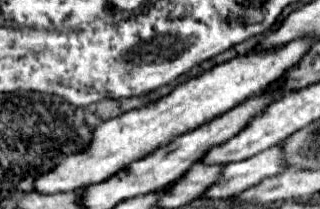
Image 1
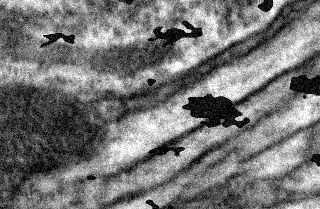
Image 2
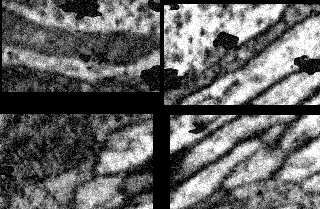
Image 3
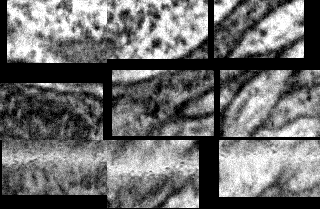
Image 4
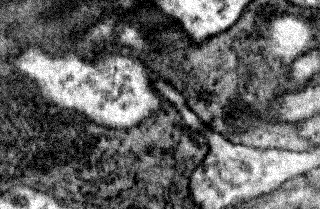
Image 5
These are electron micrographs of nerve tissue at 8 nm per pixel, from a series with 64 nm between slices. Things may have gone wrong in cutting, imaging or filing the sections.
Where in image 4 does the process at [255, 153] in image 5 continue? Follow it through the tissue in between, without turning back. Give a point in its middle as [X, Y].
[231, 188]

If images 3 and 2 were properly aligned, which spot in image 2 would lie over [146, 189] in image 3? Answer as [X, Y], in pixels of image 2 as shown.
[154, 180]

